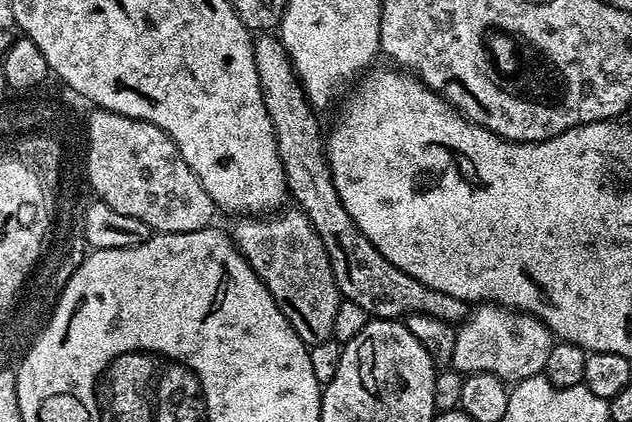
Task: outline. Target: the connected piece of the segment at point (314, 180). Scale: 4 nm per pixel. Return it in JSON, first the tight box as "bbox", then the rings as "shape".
{"bbox":[254,36,468,323],"shape":[[[277,36],[259,37],[262,38],[254,41],[254,62],[264,107],[268,111],[268,119],[272,119],[278,154],[286,175],[286,188],[293,204],[305,213],[316,235],[320,235],[320,243],[324,243],[339,294],[345,300],[364,307],[371,318],[395,320],[405,319],[412,313],[423,313],[441,321],[461,323],[468,314],[467,302],[456,299],[456,295],[444,295],[444,291],[436,291],[420,283],[420,279],[400,271],[400,267],[380,255],[364,231],[356,227],[352,215],[344,211],[344,203],[340,203],[340,195],[332,183],[323,138],[318,138],[315,110],[306,99],[290,56]]]}

